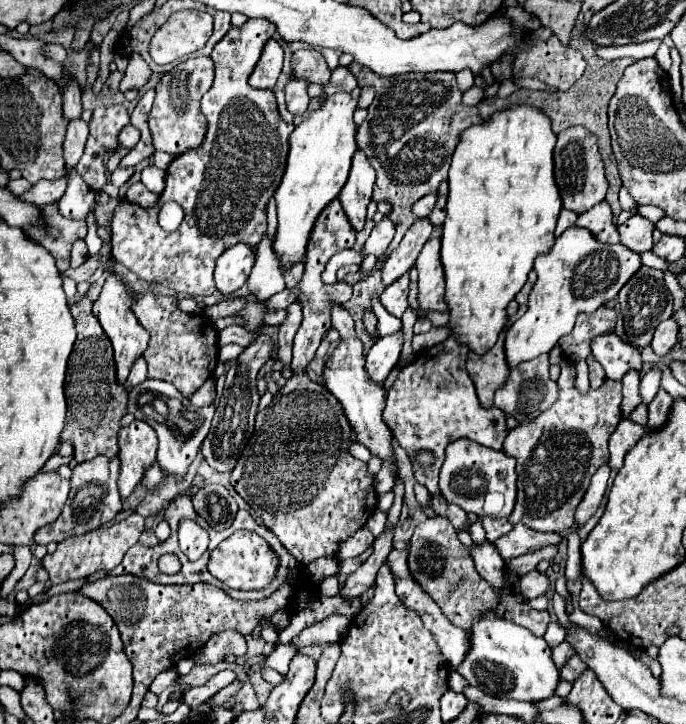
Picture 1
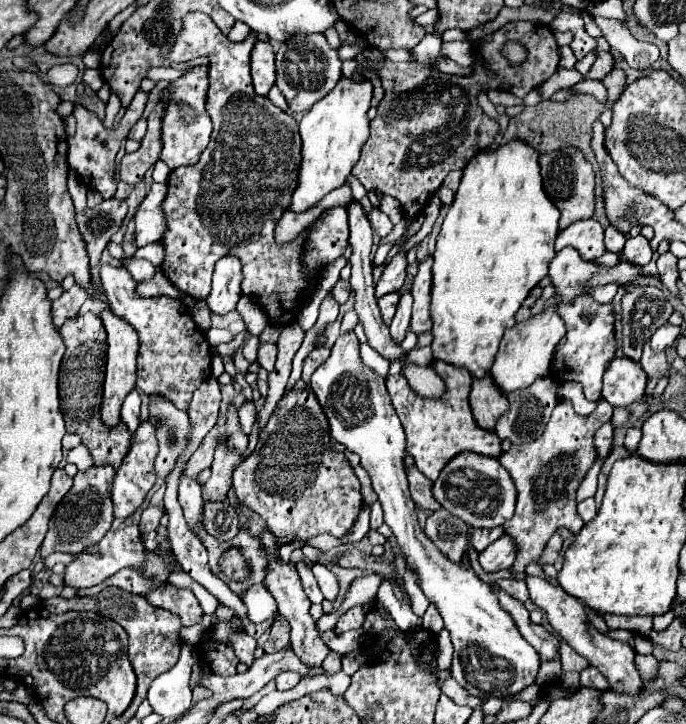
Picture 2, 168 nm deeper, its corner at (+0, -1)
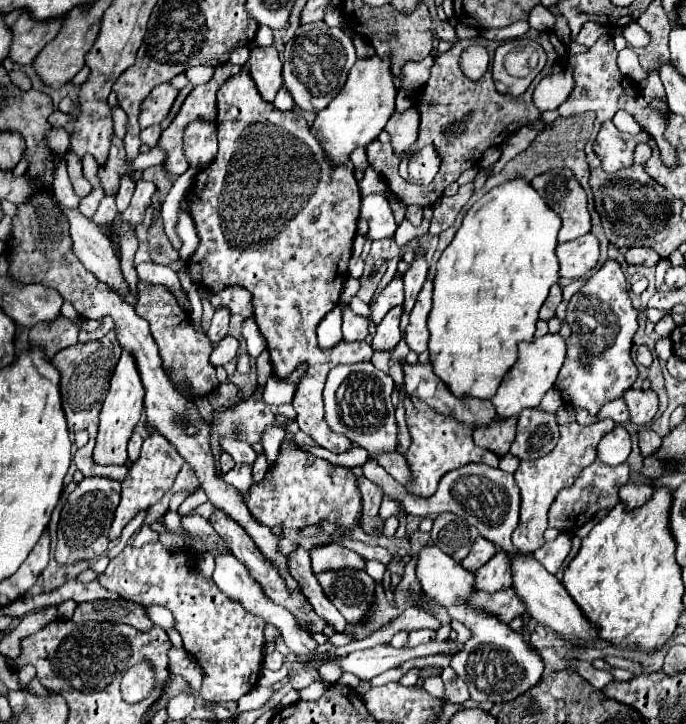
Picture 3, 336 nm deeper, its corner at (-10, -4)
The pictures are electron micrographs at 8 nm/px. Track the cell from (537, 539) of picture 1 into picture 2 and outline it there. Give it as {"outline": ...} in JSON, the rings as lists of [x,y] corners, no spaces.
{"outline":[[[503,534],[499,540],[495,540],[489,548],[485,548],[479,554],[479,564],[485,572],[497,572],[509,568],[515,562],[515,556],[517,546],[513,546],[513,540],[507,534]]]}

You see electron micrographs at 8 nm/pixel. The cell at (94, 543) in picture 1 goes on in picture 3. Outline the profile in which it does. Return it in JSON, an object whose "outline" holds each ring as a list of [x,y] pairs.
{"outline":[[[161,543],[143,547],[127,545],[111,559],[107,571],[99,575],[99,583],[123,599],[141,605],[163,605],[173,613],[185,651],[197,659],[203,671],[199,689],[203,701],[237,701],[255,687],[263,663],[265,621],[247,613],[243,605],[223,595],[209,577],[203,577],[197,553],[191,553],[191,549],[169,551]]]}

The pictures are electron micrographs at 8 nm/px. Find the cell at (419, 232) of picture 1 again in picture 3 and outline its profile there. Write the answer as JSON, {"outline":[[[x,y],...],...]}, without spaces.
{"outline":[[[393,279],[371,303],[371,321],[375,325],[381,323],[381,319],[397,305],[403,305],[403,281]]]}

